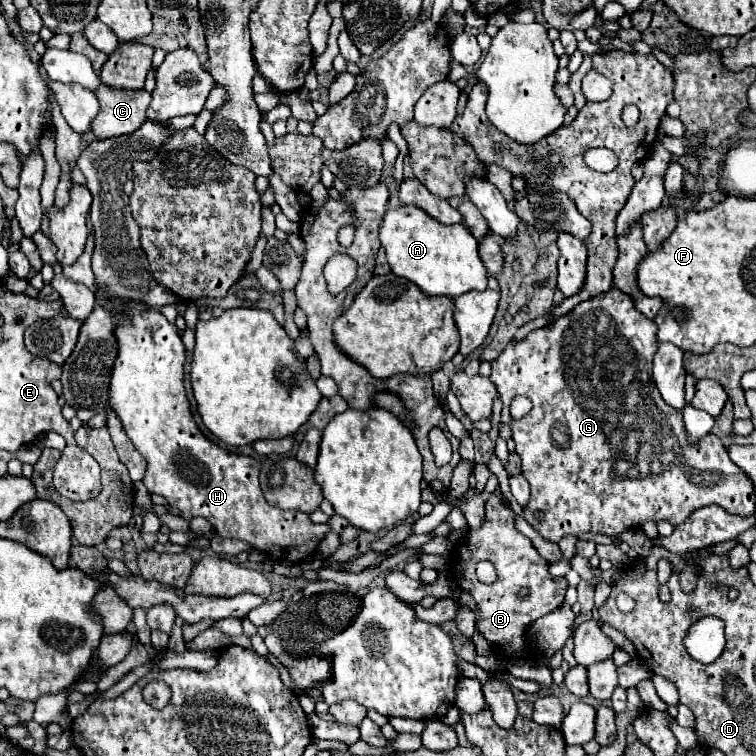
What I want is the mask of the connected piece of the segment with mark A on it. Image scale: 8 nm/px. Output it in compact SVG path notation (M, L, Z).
M400 204L384 214L380 242L386 248L392 272L408 278L426 294L458 298L464 292L488 288L488 272L480 260L478 240L464 224L442 224L414 204Z

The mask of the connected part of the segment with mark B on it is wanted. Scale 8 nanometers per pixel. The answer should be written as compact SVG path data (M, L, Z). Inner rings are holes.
M498 490L490 496L486 504L486 522L482 528L472 530L468 542L462 542L454 552L454 562L450 564L454 580L458 580L458 586L468 590L478 608L478 628L483 637L497 648L500 656L519 659L526 655L532 656L530 647L525 639L526 628L538 620L544 614L554 612L564 602L566 594L566 580L558 578L554 580L548 572L548 562L536 552L532 542L522 536L514 526L514 512L506 510L498 502ZM480 560L490 560L496 566L498 580L494 584L482 584L476 578L476 564ZM520 588L528 588L528 598L520 600L518 592Z

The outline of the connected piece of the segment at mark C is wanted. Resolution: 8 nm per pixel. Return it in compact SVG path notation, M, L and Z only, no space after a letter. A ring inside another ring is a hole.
M102 84L96 98L100 112L92 122L92 132L98 140L104 140L138 130L146 122L146 108L152 94L146 90L116 90Z

